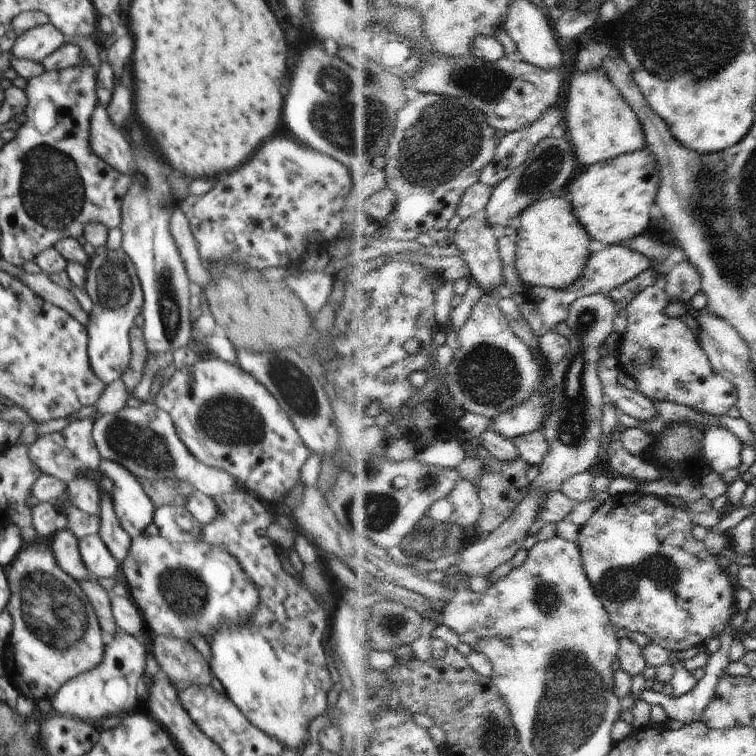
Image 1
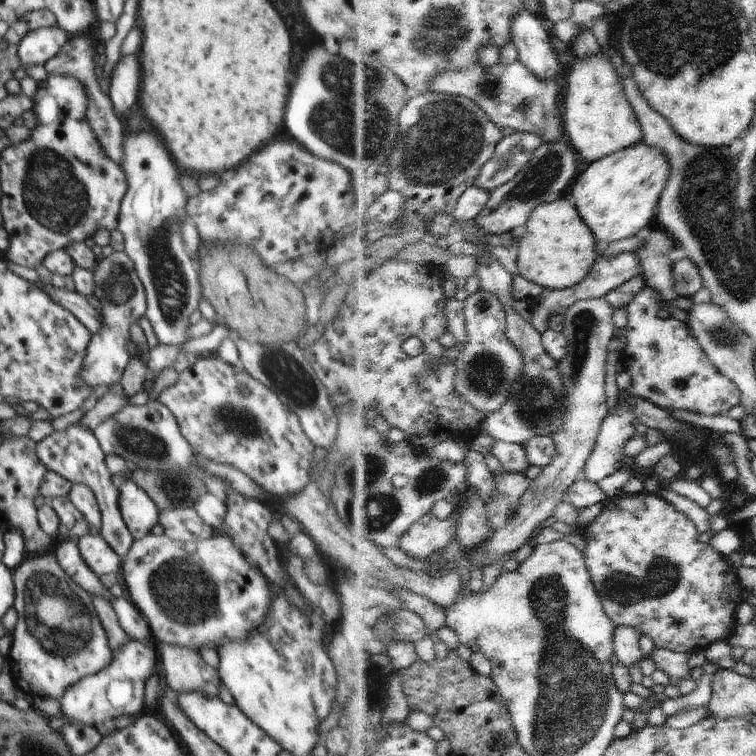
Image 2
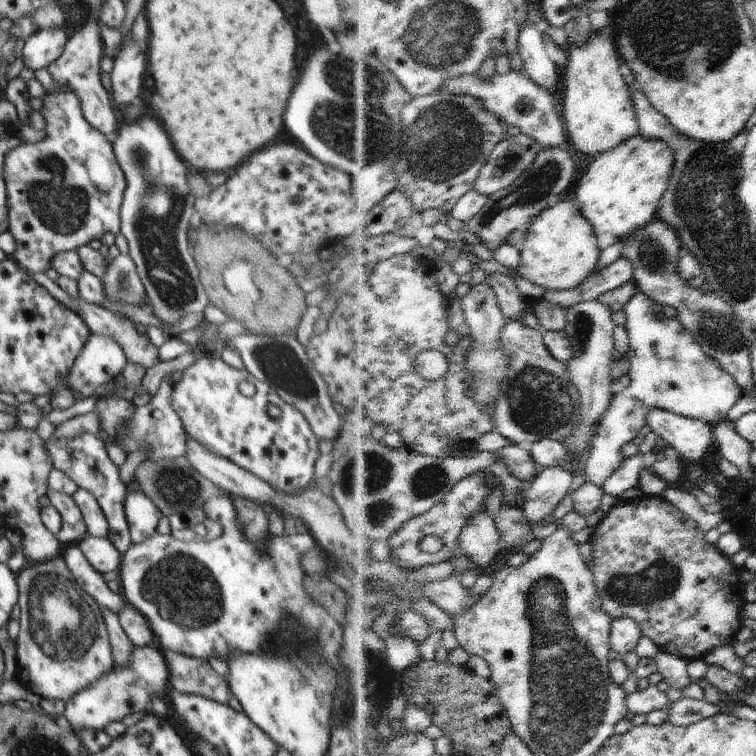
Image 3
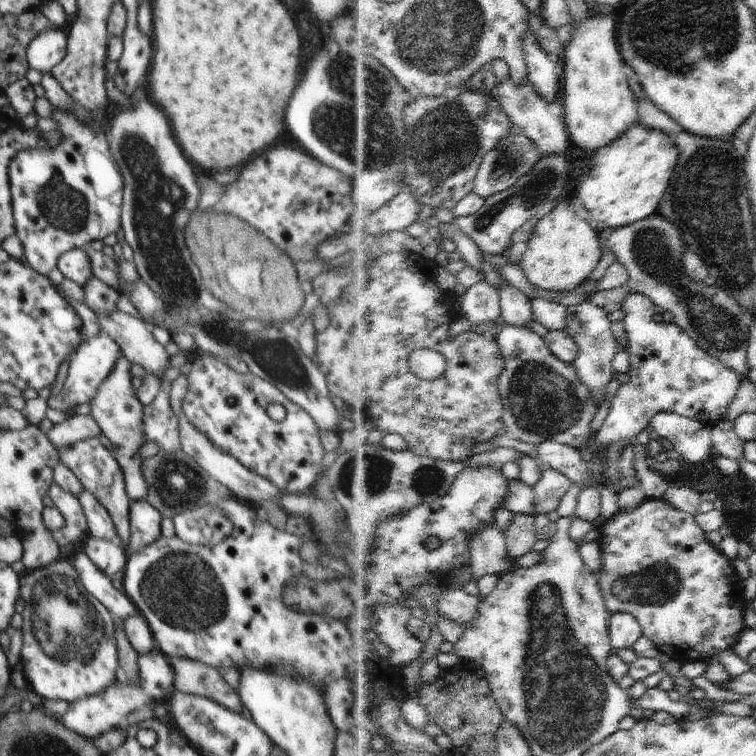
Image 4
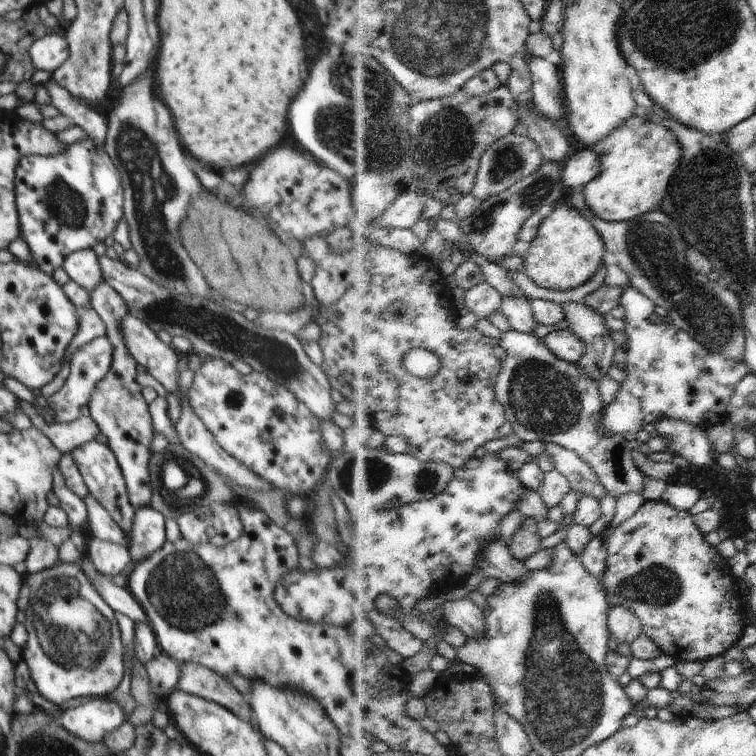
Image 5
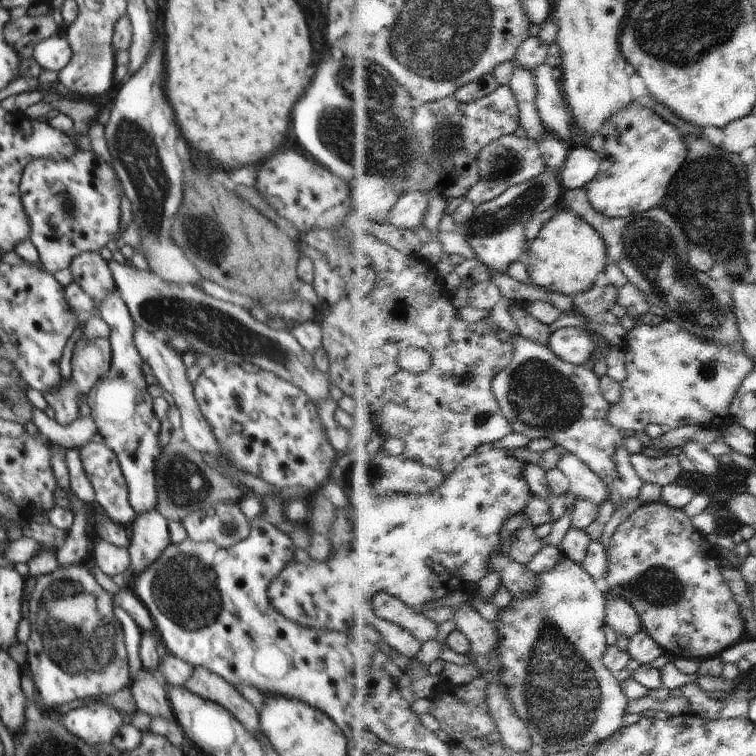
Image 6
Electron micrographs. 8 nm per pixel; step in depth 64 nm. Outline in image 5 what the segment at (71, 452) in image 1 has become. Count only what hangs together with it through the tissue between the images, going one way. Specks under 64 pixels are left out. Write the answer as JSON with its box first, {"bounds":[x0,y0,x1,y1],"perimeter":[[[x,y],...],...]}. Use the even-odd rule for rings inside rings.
{"bounds":[72,437,135,534],"perimeter":[[[91,437],[90,442],[85,442],[82,446],[72,449],[72,459],[76,462],[80,474],[84,480],[84,484],[88,486],[90,495],[92,495],[110,515],[110,518],[129,534],[133,523],[135,508],[130,504],[128,491],[125,480],[118,464],[116,456],[108,445],[96,441]]]}

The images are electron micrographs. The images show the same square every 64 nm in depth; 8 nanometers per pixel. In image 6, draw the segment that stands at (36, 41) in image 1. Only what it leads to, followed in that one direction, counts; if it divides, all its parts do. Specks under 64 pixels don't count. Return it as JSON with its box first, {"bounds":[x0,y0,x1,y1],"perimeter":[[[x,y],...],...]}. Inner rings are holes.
{"bounds":[34,36,73,72],"perimeter":[[[52,36],[48,40],[42,40],[34,46],[34,57],[43,70],[56,70],[60,72],[62,68],[68,66],[72,58],[73,50],[66,37]]]}

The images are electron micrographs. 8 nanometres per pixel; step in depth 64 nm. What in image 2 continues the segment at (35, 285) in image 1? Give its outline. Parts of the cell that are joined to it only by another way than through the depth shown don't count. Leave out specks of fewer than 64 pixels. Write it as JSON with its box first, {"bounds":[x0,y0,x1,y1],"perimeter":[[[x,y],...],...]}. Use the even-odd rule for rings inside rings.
{"bounds":[40,280,104,334],"perimeter":[[[46,280],[40,282],[40,288],[42,288],[54,302],[58,302],[62,308],[66,308],[66,310],[72,312],[82,324],[86,325],[86,328],[88,328],[92,334],[98,334],[98,330],[104,328],[98,310],[96,310],[86,298],[78,294],[76,290],[74,292],[60,290],[60,288],[56,288],[51,282]]]}

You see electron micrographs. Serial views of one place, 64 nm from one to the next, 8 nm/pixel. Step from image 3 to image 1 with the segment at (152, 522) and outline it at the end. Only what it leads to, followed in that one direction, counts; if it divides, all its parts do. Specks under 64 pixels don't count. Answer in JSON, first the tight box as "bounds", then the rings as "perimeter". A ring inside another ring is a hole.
{"bounds":[100,458,156,538],"perimeter":[[[108,458],[100,462],[100,472],[114,482],[111,490],[112,505],[120,526],[131,538],[142,535],[152,523],[156,508],[144,492],[140,481],[126,466]]]}

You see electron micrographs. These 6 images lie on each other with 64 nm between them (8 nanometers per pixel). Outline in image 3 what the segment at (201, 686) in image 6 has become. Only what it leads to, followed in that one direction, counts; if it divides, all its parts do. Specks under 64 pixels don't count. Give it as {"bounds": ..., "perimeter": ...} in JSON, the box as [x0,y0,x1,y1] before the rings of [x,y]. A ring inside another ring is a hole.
{"bounds":[162,652,232,704],"perimeter":[[[162,652],[170,672],[171,693],[188,693],[205,696],[222,704],[229,704],[232,696],[227,680],[216,673],[207,660],[185,654]]]}

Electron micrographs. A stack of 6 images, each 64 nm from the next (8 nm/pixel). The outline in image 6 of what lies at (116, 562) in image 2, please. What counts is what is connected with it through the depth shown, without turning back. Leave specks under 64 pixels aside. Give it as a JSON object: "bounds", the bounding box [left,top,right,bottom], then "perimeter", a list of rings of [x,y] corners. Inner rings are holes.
{"bounds":[90,538,131,576],"perimeter":[[[98,538],[94,541],[90,563],[95,563],[104,574],[116,576],[123,574],[131,566],[129,550]]]}

